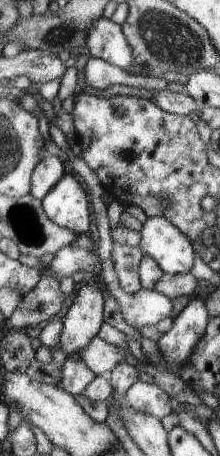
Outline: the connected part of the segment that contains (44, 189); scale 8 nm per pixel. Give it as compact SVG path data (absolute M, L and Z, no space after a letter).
M46 154L34 168L31 175L31 195L41 200L50 193L50 189L62 179L65 165L58 156Z

